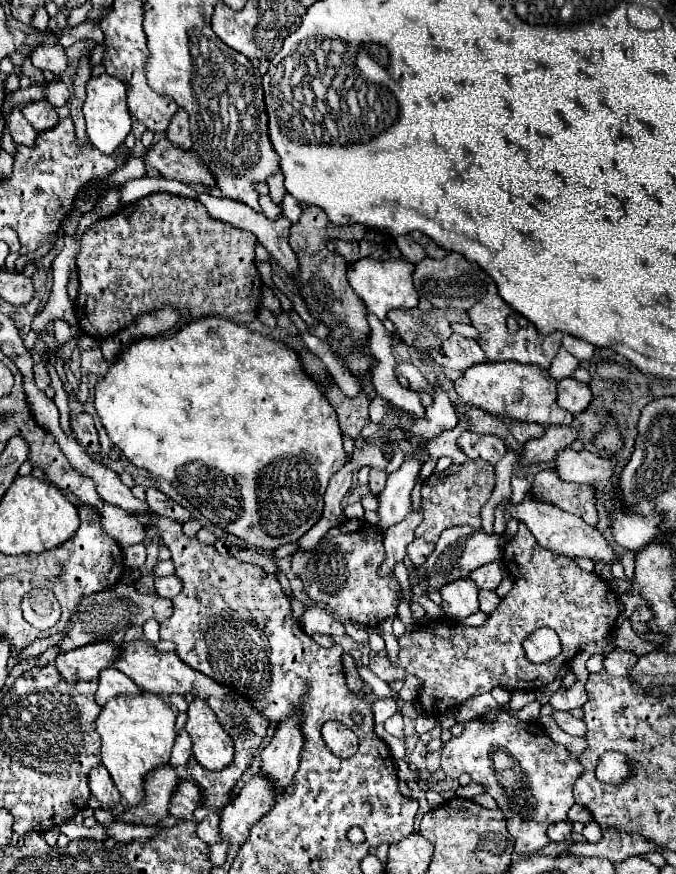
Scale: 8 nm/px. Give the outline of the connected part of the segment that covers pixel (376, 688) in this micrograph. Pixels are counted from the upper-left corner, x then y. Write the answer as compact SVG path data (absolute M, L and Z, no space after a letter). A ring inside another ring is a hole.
M361 666L359 674L361 674L361 678L371 686L371 690L373 690L373 694L375 694L377 698L393 698L393 700L397 700L397 692L393 692L387 682L383 682L383 680L377 678L375 674L371 674L367 666Z

